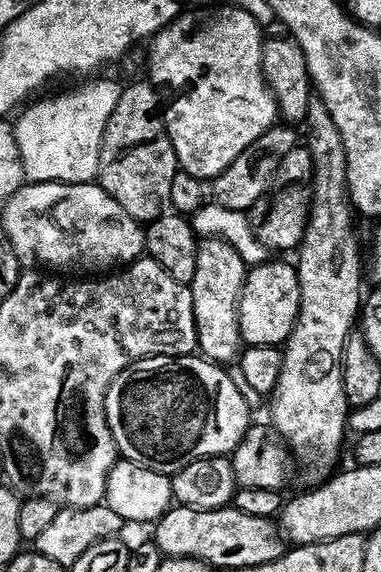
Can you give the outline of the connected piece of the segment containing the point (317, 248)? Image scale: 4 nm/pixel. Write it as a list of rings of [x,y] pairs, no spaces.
[[[312,98],[309,102],[305,129],[308,140],[305,146],[311,152],[311,160],[315,163],[313,177],[313,195],[311,197],[311,213],[305,226],[303,241],[297,249],[297,271],[299,273],[299,316],[290,336],[282,345],[283,361],[281,374],[275,387],[269,393],[271,399],[271,420],[269,424],[274,431],[283,437],[290,455],[295,456],[307,468],[327,467],[333,460],[339,447],[343,444],[343,431],[349,428],[349,405],[345,398],[341,370],[343,369],[343,347],[347,337],[352,335],[357,317],[361,312],[361,297],[364,295],[363,276],[365,280],[365,264],[359,261],[359,240],[355,237],[355,220],[357,213],[351,202],[349,182],[347,181],[347,163],[345,162],[345,142],[341,142],[341,134],[333,122],[325,102]]]

